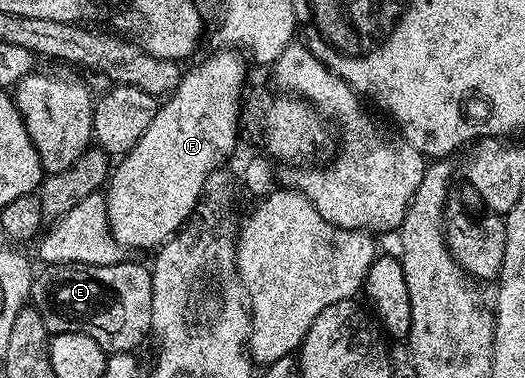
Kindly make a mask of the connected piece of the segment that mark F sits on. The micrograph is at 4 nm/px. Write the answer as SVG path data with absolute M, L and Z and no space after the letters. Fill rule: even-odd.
M218 50L222 52L214 52L207 60L199 62L195 68L187 67L182 74L182 81L179 82L174 91L165 97L158 105L158 113L156 118L152 118L152 123L148 125L148 130L144 130L144 134L140 138L140 142L136 142L136 146L132 146L132 150L128 150L125 156L121 157L113 165L112 171L108 177L108 183L104 188L106 197L106 213L108 214L108 222L110 223L110 233L116 238L116 242L121 244L123 249L130 248L151 248L157 249L166 243L175 232L181 229L182 225L194 215L202 198L202 193L206 190L206 184L210 181L213 172L219 171L223 167L222 164L234 152L234 147L238 144L238 128L240 132L240 121L244 116L244 96L242 100L242 87L246 84L246 64L248 60L241 51L238 50Z

